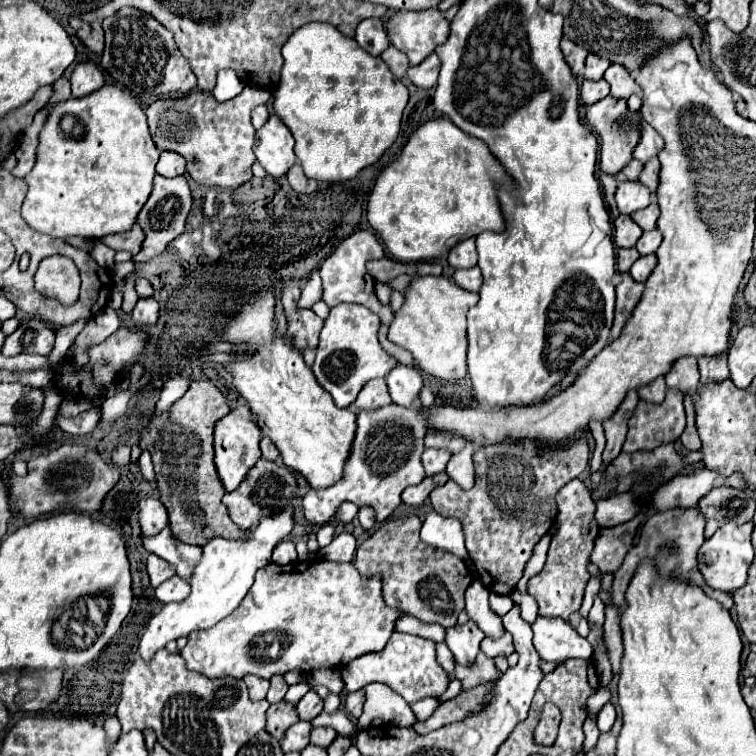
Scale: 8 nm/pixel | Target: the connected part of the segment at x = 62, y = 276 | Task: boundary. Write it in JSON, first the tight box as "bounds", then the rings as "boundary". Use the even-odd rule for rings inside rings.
{"bounds":[35,255,80,306],"boundary":[[[53,255],[44,258],[36,270],[35,289],[46,298],[70,306],[78,300],[80,290],[80,272],[76,264],[66,256]],[[70,266],[70,268],[66,268]]]}

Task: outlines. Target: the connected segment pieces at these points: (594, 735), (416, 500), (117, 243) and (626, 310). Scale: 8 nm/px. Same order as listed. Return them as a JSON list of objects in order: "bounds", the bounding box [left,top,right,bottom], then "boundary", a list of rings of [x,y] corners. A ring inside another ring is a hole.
[{"bounds":[583,715,600,753],"boundary":[[[596,715],[589,716],[586,718],[583,724],[583,732],[585,735],[585,740],[583,744],[583,751],[586,753],[590,749],[592,749],[598,740],[600,735],[600,731],[598,727],[596,727]]]},{"bounds":[402,472,448,508],"boundary":[[[440,472],[436,476],[430,476],[430,478],[424,478],[420,484],[416,486],[410,486],[402,492],[402,502],[408,504],[408,506],[414,506],[414,508],[420,508],[424,504],[424,500],[430,496],[430,492],[436,488],[436,486],[442,486],[446,484],[448,476],[446,472]]]},{"bounds":[102,224,144,254],"boundary":[[[134,224],[132,230],[120,234],[108,234],[102,238],[102,242],[114,250],[128,250],[132,254],[138,254],[144,242],[144,230],[138,224]]]},{"bounds":[612,272,644,338],"boundary":[[[628,272],[620,274],[620,284],[616,286],[616,318],[612,326],[612,338],[620,336],[624,324],[632,316],[632,310],[642,298],[642,290],[644,290],[644,284],[636,282]]]}]

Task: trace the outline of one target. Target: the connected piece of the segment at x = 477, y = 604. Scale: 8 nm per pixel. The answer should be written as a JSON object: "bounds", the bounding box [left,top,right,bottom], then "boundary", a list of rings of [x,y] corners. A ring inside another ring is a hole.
{"bounds":[466,580,504,638],"boundary":[[[474,580],[468,590],[466,590],[466,612],[472,622],[478,624],[478,628],[490,636],[490,638],[500,638],[504,630],[502,618],[490,608],[488,602],[488,590],[482,586],[480,580]]]}

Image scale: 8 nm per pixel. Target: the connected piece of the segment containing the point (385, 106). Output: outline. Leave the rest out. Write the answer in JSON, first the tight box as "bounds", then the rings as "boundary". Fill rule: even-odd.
{"bounds":[272,24,408,182],"boundary":[[[304,24],[282,46],[284,66],[280,86],[272,92],[274,112],[290,128],[296,140],[296,158],[304,174],[320,182],[342,182],[358,176],[360,170],[378,162],[378,158],[394,144],[402,112],[408,104],[408,88],[396,80],[380,56],[370,56],[330,24]]]}

